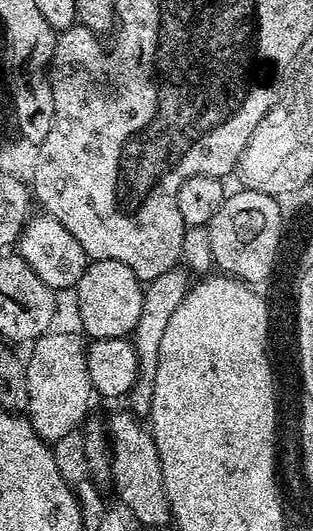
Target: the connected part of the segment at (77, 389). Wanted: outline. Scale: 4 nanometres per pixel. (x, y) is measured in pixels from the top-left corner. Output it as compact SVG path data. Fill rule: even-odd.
M50 330L33 341L31 352L24 362L26 385L30 400L26 417L38 436L49 444L61 440L67 433L79 431L80 421L88 414L94 394L88 374L85 339L72 332Z

